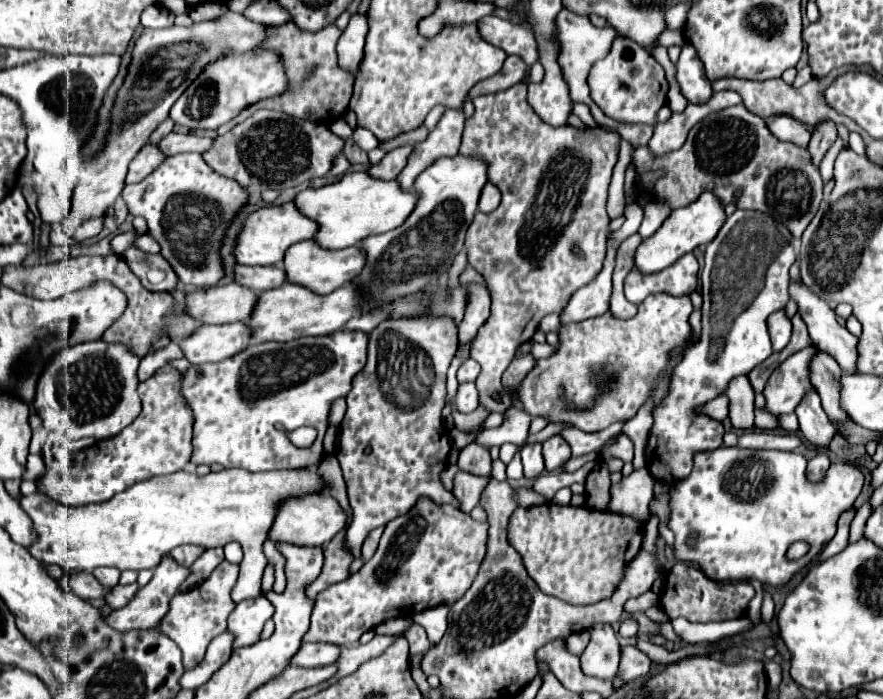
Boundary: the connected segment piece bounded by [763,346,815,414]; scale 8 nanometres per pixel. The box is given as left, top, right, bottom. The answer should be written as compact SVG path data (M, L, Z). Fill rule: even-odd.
M815 346L803 348L773 370L763 390L766 407L770 412L787 414L795 410L805 390L811 388L809 360L813 358L813 354L815 354Z

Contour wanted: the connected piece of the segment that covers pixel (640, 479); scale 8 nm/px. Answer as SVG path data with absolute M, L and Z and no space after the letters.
M647 466L633 470L619 484L611 486L611 500L607 504L607 510L615 510L619 514L631 514L631 518L649 518L653 484L655 478L651 478Z

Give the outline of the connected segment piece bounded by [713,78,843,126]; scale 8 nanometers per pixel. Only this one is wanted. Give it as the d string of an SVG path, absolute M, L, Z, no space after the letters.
M719 78L713 82L713 92L719 92L719 90L735 90L741 94L743 98L743 104L749 112L757 114L759 118L769 118L769 116L777 116L777 114L789 114L797 120L801 120L803 124L807 126L815 126L817 122L829 118L829 120L837 120L837 118L843 118L843 114L835 112L831 106L827 106L825 98L823 98L823 90L827 88L825 86L825 78L823 80L809 80L807 84L803 84L801 88L793 88L789 84L785 84L781 78L775 78L775 80L767 80L767 82L751 82L751 80L743 80L743 78Z

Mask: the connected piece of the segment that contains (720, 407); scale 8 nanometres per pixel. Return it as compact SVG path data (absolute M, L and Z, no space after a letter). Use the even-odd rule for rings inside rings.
M719 396L719 398L713 398L711 402L705 402L703 406L699 406L699 414L707 414L709 418L715 418L715 420L727 418L727 414L729 414L727 398Z

